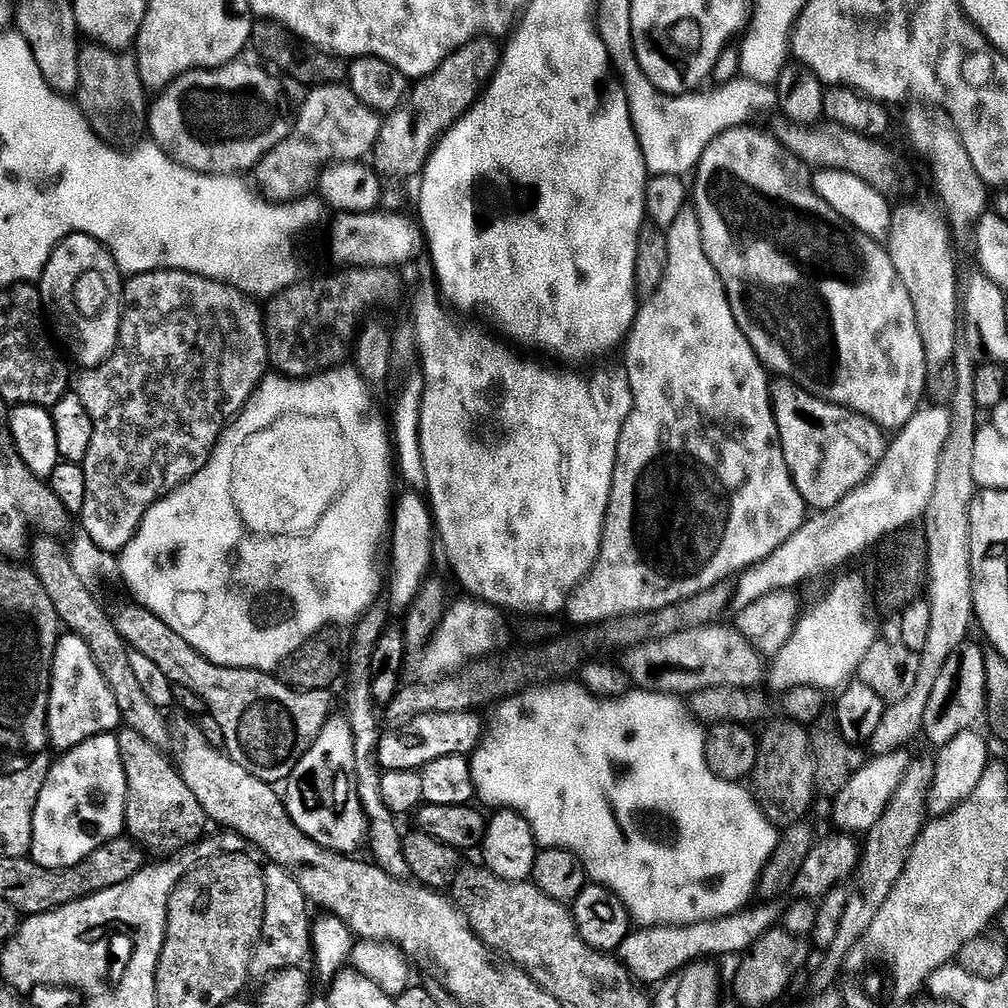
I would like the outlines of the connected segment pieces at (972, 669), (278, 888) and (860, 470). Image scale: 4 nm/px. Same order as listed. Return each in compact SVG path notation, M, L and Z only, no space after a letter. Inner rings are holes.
M965 642L959 651L953 653L946 662L945 668L938 678L944 680L962 680L962 684L936 684L932 692L925 714L922 734L928 738L936 748L947 745L953 738L975 727L980 718L983 719L987 711L988 678L986 676L986 652L972 642Z
M269 863L264 870L266 878L266 914L262 922L260 942L256 946L254 968L257 973L271 974L282 968L298 968L307 965L312 951L313 917L308 917L310 901L302 886L287 868Z
M792 382L780 383L784 384L777 383L774 388L774 411L780 427L780 444L787 453L788 468L795 477L798 490L809 509L823 510L837 506L851 491L870 479L872 472L876 470L887 453L890 445L889 437L885 429L860 412L853 412L851 408L844 408L841 404L832 404L828 400L823 400L807 387L797 386Z

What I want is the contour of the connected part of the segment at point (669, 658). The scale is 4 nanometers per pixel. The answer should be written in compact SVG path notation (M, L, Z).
M724 622L707 624L705 628L694 627L685 632L670 634L670 638L639 644L636 648L627 649L623 655L623 669L641 689L649 692L666 692L681 698L696 692L710 690L712 687L755 689L757 686L763 685L763 680L764 683L766 680L765 653L739 628L735 626L727 628Z

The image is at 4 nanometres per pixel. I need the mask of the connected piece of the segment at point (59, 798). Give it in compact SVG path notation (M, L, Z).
M112 734L91 736L77 748L63 753L53 763L50 774L46 778L46 786L42 786L42 794L38 798L38 806L35 810L30 859L38 866L48 868L68 868L81 863L103 844L121 835L116 828L116 822L118 818L126 821L127 805L128 779L122 762L119 739Z

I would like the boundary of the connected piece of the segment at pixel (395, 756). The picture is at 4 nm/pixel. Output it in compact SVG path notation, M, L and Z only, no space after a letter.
M475 711L471 712L431 712L430 714L418 715L411 719L403 728L387 731L379 742L378 758L383 771L397 772L398 770L414 769L419 771L431 761L438 758L458 755L471 755L479 748L483 739L484 725L477 718Z

